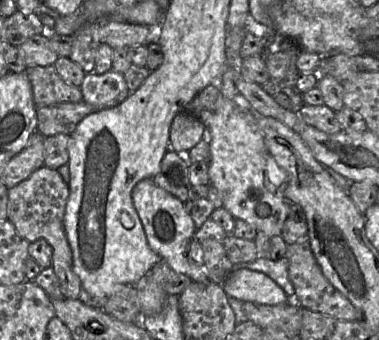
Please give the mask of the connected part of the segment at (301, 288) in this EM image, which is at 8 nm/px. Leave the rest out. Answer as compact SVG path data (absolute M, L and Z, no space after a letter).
M309 240L288 245L289 278L294 287L293 300L301 307L346 321L359 321L359 312L324 276L311 250Z

